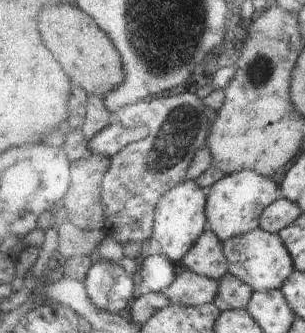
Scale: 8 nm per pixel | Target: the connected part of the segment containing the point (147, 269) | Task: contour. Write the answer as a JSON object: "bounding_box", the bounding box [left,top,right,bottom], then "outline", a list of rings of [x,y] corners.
{"bounding_box":[141,254,182,292],"outline":[[[160,254],[149,256],[141,268],[144,288],[151,292],[163,292],[173,285],[182,266]]]}

